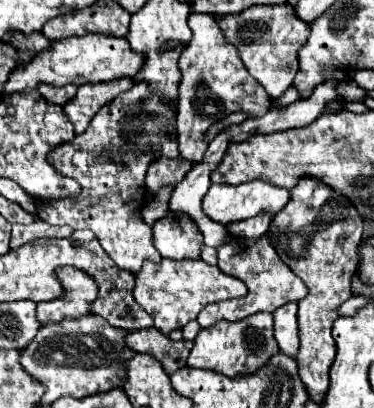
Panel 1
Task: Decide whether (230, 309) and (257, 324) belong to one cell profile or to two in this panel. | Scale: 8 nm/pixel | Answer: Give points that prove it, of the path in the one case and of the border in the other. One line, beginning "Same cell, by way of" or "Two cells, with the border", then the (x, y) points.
Two cells, with the border (202, 329), (210, 328), (221, 320), (234, 322), (259, 312), (272, 313)

